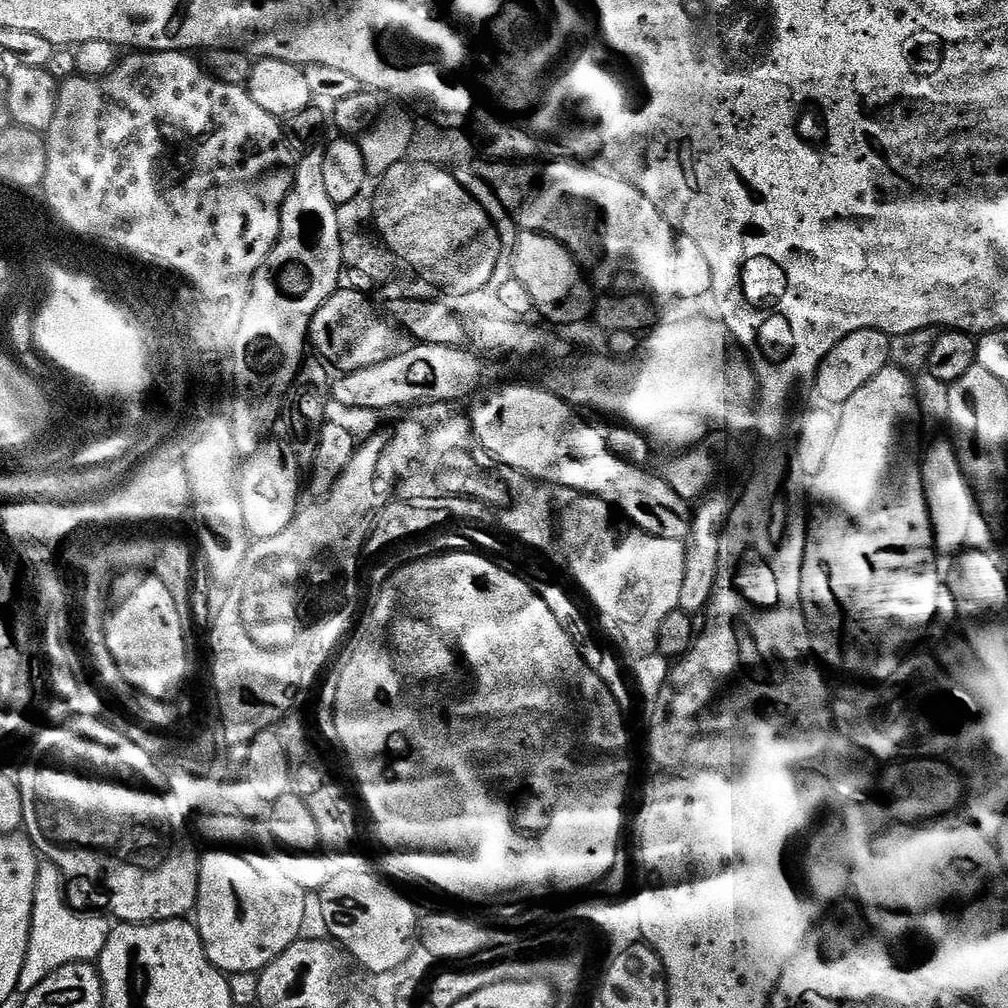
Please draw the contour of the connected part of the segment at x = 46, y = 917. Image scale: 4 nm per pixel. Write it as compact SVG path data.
M40 860L40 869L34 890L34 910L32 911L32 929L30 942L26 950L26 962L20 975L21 993L27 994L34 990L54 970L67 964L83 964L99 961L102 950L106 946L106 938L110 938L114 924L107 915L79 916L70 905L64 901L65 881L60 875L60 868L49 860Z

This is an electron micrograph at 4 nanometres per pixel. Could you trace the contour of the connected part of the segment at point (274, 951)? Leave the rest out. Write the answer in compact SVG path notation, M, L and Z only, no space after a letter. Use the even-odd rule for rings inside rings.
M212 850L216 852L203 853L200 856L200 881L198 882L198 894L196 895L196 906L194 909L194 923L196 929L200 931L200 937L204 943L206 954L210 958L212 965L218 971L225 974L236 972L254 972L261 973L264 967L269 964L274 958L278 958L278 954L282 954L286 949L294 943L294 941L301 939L304 928L304 915L308 912L308 904L304 901L306 892L301 889L297 883L289 876L289 869L279 864L272 856L263 856L263 851L255 850L256 852L240 852L244 850Z

